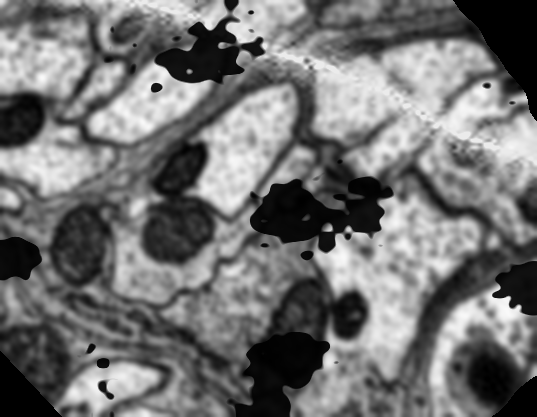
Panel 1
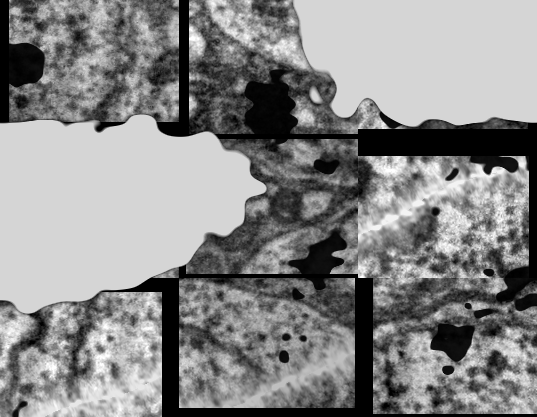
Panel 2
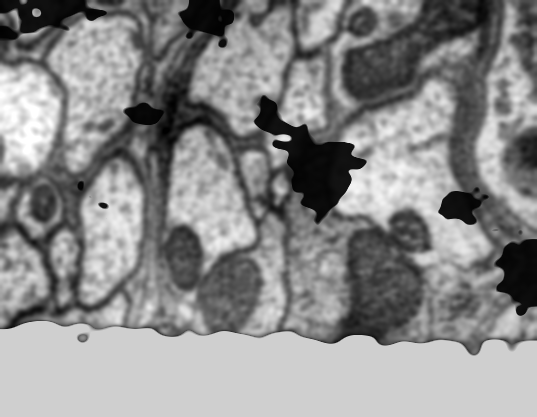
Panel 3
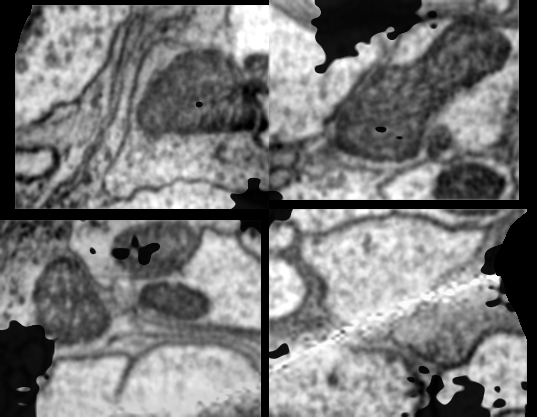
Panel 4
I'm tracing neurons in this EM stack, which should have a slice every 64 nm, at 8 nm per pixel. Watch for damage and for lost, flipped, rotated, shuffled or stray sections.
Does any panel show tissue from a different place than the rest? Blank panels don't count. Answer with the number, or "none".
2

